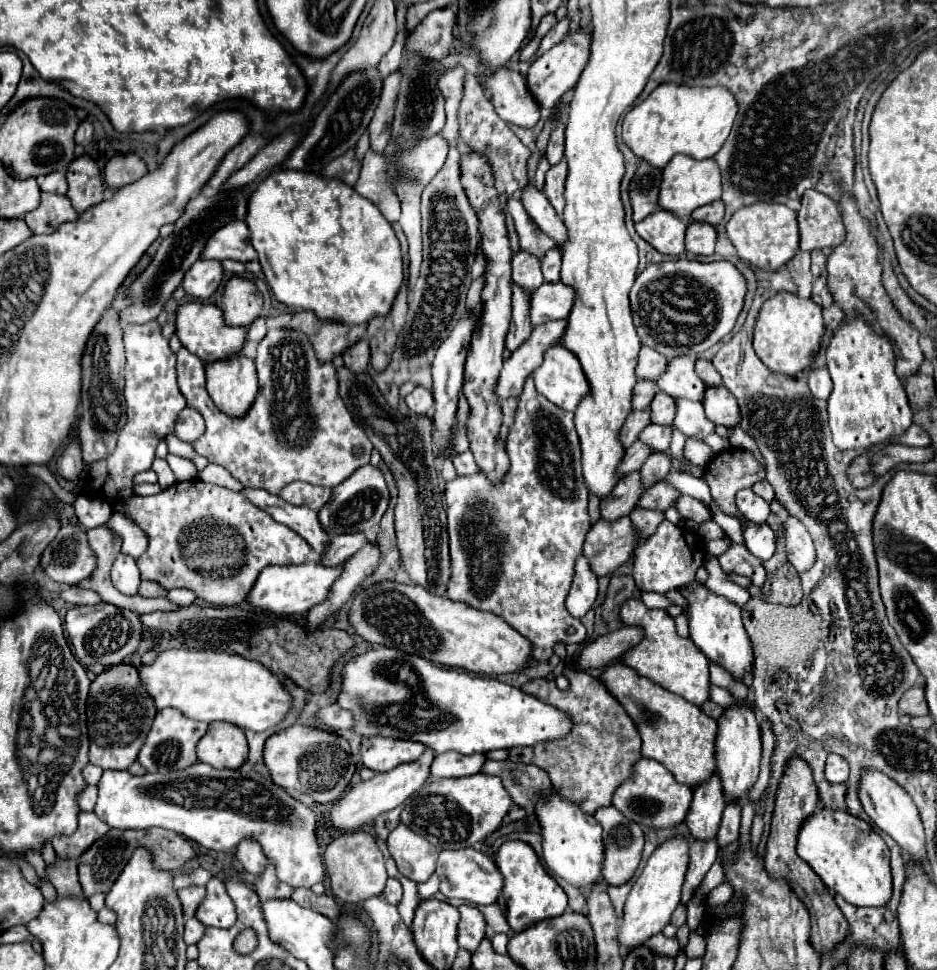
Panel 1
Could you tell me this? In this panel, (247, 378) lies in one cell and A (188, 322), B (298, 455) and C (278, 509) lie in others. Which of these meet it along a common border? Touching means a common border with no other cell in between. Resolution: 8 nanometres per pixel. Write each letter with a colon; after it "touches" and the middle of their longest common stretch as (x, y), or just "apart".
A: touches (224, 358)
B: touches (218, 407)
C: apart

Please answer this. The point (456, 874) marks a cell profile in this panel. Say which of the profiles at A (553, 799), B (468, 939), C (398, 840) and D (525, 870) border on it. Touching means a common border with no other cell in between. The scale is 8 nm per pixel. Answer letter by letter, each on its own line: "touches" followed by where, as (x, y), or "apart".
A: apart
B: touches (469, 903)
C: touches (437, 860)
D: touches (501, 875)

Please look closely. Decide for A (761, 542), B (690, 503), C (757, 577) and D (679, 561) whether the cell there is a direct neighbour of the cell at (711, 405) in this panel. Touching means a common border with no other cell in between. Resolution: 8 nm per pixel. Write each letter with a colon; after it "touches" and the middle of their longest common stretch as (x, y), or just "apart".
A: apart
B: apart
C: apart
D: apart

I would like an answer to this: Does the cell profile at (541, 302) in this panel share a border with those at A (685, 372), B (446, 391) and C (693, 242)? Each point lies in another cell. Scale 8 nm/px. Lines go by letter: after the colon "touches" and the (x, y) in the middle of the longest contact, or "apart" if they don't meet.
A: apart
B: apart
C: apart

